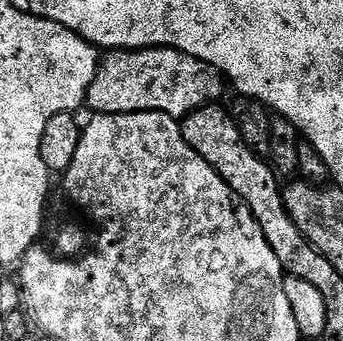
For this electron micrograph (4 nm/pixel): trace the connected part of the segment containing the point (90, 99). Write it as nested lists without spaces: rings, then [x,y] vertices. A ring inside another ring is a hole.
[[[152,47],[145,51],[108,50],[100,58],[99,68],[93,77],[93,85],[89,85],[86,106],[92,107],[95,115],[124,115],[138,111],[160,111],[172,115],[177,120],[184,120],[197,109],[220,102],[225,80],[213,65],[201,61],[197,57],[189,57],[185,53],[175,51],[172,47]]]

